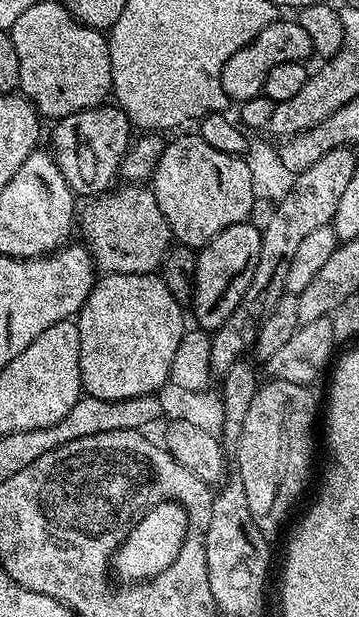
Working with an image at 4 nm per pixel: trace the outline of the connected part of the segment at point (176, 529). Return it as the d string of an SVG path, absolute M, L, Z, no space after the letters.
M164 501L149 509L126 535L125 540L117 546L111 558L112 572L116 576L118 573L125 583L140 583L159 575L177 558L179 547L183 547L188 526L185 509L176 501Z

